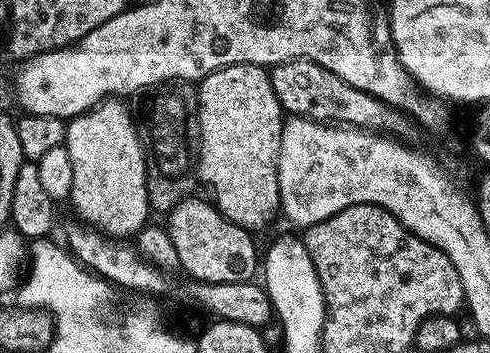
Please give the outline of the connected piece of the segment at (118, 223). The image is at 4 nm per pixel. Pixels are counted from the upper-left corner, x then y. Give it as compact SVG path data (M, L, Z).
M107 100L101 106L94 107L93 110L87 110L84 114L77 114L75 118L66 122L66 141L64 143L68 156L72 156L72 192L68 199L69 205L74 205L74 210L79 214L81 221L87 227L100 230L104 234L109 234L111 238L119 240L129 239L131 236L137 235L143 226L147 225L148 219L151 217L152 211L149 204L148 184L146 183L146 168L148 165L148 154L144 149L144 142L138 139L138 130L134 127L134 118L130 115L130 110L125 106L122 100Z

